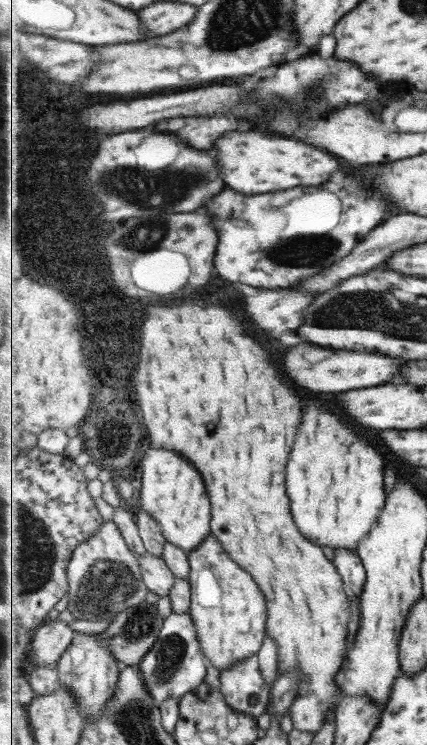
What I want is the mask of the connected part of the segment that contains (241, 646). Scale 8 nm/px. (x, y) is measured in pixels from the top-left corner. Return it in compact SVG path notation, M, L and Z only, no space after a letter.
M210 534L200 549L188 553L191 566L190 614L200 632L206 660L219 672L257 654L268 632L268 600L253 576L233 561L224 544Z

